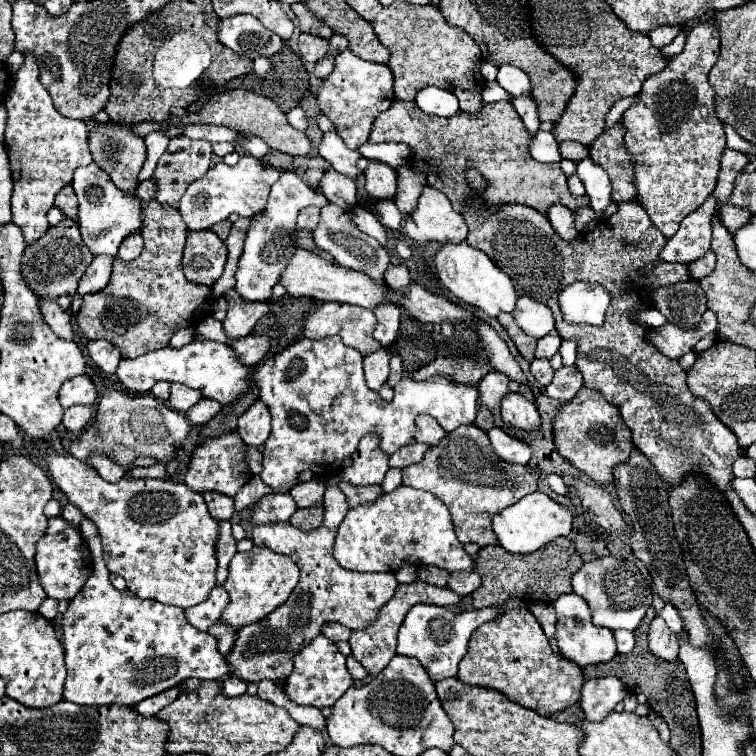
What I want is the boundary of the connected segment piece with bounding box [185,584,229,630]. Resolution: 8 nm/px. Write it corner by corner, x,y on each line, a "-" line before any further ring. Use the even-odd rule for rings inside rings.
215,586
209,594
209,598
205,602
201,602
199,606
191,606
185,610
187,620
197,628
197,630
207,630
209,626
213,626
221,612
225,610
225,606
229,604
229,594
225,592
223,586

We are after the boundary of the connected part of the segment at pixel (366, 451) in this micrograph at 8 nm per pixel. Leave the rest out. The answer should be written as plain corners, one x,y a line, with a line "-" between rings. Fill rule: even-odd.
365,436
351,460
353,464
349,468
343,468
341,478
357,488
381,484
385,472
389,470
389,456
381,452
379,440
375,440
375,436

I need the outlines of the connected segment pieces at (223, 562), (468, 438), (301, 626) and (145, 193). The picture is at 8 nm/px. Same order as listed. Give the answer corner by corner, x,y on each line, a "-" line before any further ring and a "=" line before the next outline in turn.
219,522
219,536
217,536
217,582
223,584
227,578
229,560
235,556
235,538
231,536
231,522
=
471,424
471,426
459,426
457,430
449,432
437,446
429,448
425,452
421,462
403,468
403,484
435,494
449,508
453,526
455,526
455,534
463,544
475,542
479,546
489,546
489,544
497,544
495,534
491,530
491,516
495,512
501,512
503,508
519,502
523,496
531,494
533,490
537,490
537,476
533,474
533,470
529,466
503,464
503,460
499,460
495,456
495,452
491,450
487,434
=
339,476
327,480
325,490
325,518
323,524
311,532
303,532
293,528
291,524
263,524
255,526
251,538
255,534
255,546
271,548
273,552
289,556
301,570
301,580
277,610
273,610
263,620
241,628
237,632
237,640
227,654
227,664
231,668
229,678
239,678
243,682
259,682
263,678
269,680
285,680
293,670
293,658
299,650
303,650
321,630
323,622
339,622
351,630
367,628
371,620
375,620
377,610
391,600
397,578
391,572
379,574
361,574
351,572
339,566
333,556
333,540
339,524
343,522
349,504
345,494
337,488
=
151,178
149,180
143,180
139,184
137,196
139,196
139,200
151,200
151,198
155,198
155,186
153,186
153,180

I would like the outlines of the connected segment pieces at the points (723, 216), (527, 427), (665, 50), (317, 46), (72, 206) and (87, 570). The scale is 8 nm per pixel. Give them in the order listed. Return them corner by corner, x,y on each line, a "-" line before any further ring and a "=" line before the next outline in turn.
723,204
723,206
719,208
719,220
723,222
723,226
725,226
731,234
735,234
741,226
747,224
747,220
751,220
751,212
743,210
743,208
735,208
735,206
731,206
731,204
=
509,392
501,400
501,418
509,428
515,430
523,430
523,432
541,430
541,418
537,406
519,392
517,394
=
681,32
671,44
667,44
667,46
661,48
661,54
667,56
667,58
673,58
673,56
677,56
683,50
683,46
685,46
685,34
=
311,34
299,36
299,52
307,62
315,64
319,58
325,56
327,48
329,48
329,42
323,40
323,38
317,38
317,36
311,36
=
65,186
65,188
57,194
55,206
61,208
67,218
77,220
77,196
75,196
75,192
73,192
71,186
=
53,516
49,518
45,536
37,542
37,552
35,552
35,566
37,566
37,576
39,582
49,598
57,600
71,600
87,582
87,578
93,572
93,560
91,552
79,532
79,528
71,522
67,522
63,516

